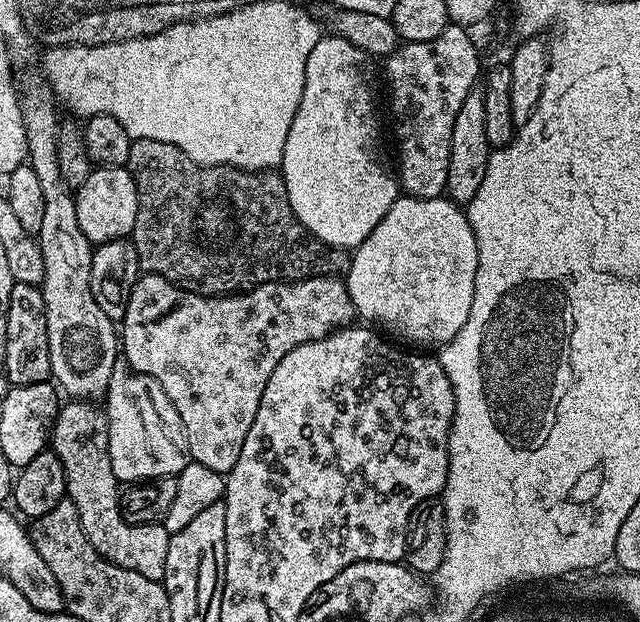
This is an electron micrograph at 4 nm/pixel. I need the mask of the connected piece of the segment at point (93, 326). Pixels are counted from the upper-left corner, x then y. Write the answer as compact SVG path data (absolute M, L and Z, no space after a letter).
M44 78L20 81L19 92L27 163L35 170L43 190L43 226L39 226L35 235L41 241L43 250L43 291L47 306L47 346L51 346L52 379L66 397L93 402L104 397L111 382L111 370L115 370L115 362L119 359L119 332L115 321L99 310L99 302L95 302L95 294L91 294L94 245L89 243L83 230L79 230L74 189L66 186L63 174L59 174L59 101L53 95L49 81Z

